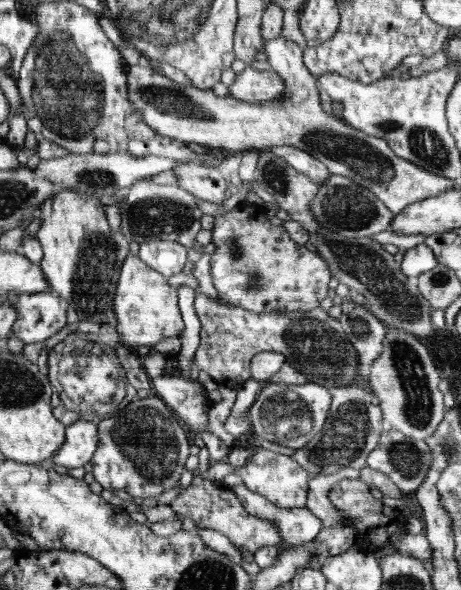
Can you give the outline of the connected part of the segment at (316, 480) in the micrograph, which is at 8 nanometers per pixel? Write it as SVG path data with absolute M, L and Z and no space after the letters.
M342 467L339 471L333 473L316 473L308 481L307 505L308 510L311 510L322 521L322 529L334 526L342 516L338 509L332 504L328 493L342 479L358 479L360 470L352 467Z

